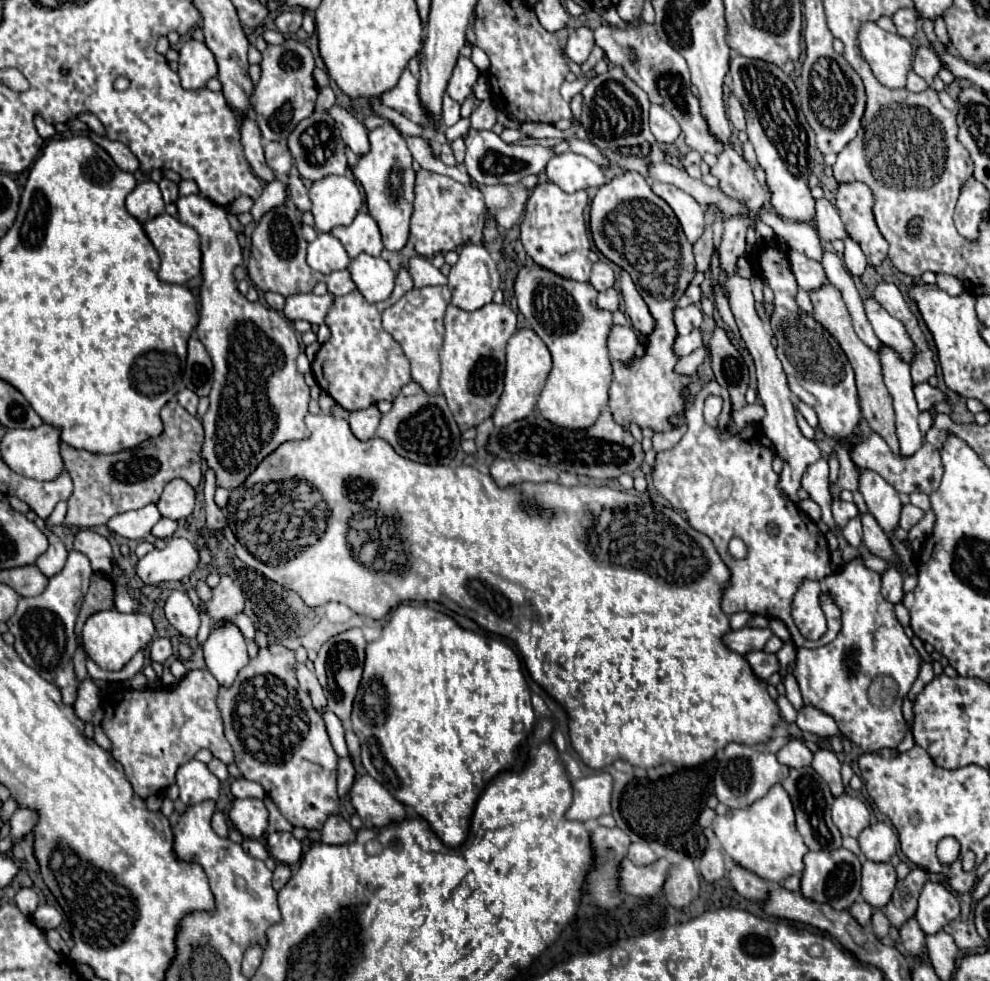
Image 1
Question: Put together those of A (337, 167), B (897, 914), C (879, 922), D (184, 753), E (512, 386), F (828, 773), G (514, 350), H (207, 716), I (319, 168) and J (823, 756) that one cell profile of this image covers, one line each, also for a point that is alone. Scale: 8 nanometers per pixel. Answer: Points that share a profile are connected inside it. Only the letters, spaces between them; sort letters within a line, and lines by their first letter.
A I
B
C
D H
E G
F J

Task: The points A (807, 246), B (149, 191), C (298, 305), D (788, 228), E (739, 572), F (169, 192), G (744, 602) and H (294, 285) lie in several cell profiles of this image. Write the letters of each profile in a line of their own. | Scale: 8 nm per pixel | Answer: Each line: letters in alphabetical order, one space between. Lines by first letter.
A D
B
C
E G
F
H

